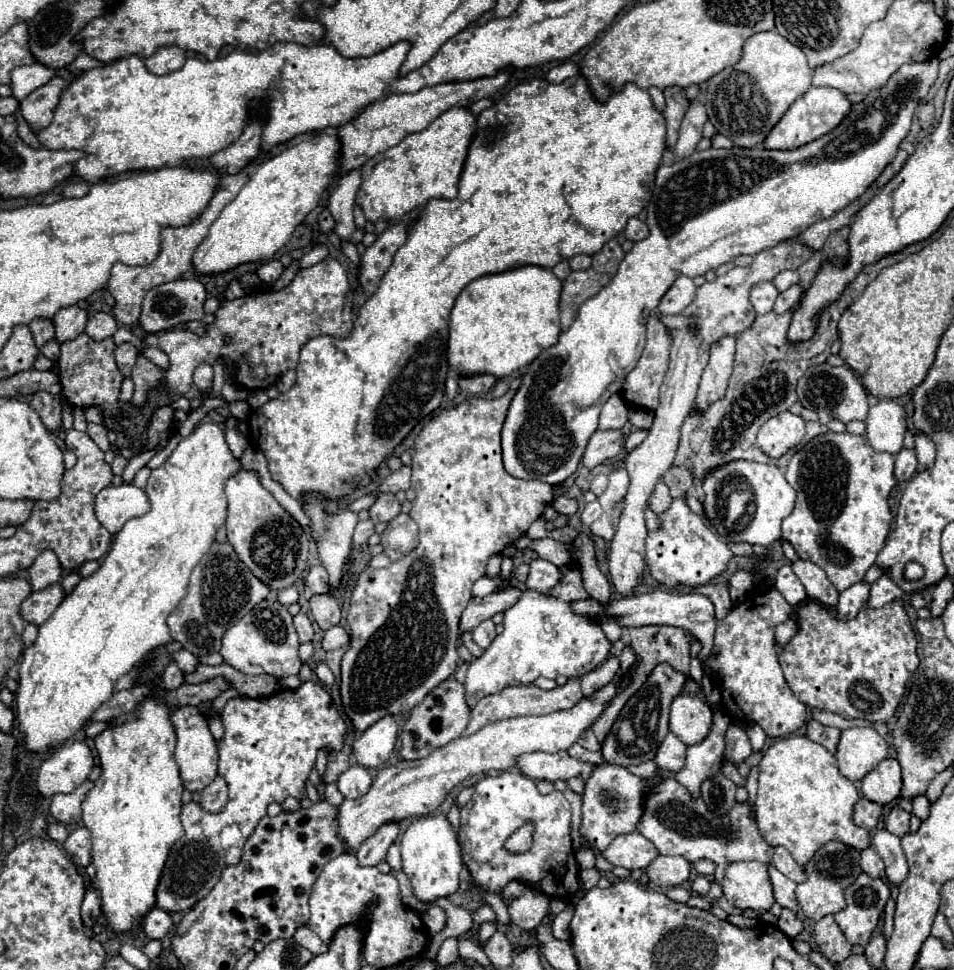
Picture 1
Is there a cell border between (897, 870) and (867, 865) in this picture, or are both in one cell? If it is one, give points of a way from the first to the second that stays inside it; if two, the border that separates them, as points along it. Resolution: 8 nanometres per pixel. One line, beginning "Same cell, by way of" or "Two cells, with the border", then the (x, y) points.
Two cells, with the border (872, 845), (873, 848), (877, 850), (879, 856), (881, 856), (883, 862), (885, 863), (886, 880)

